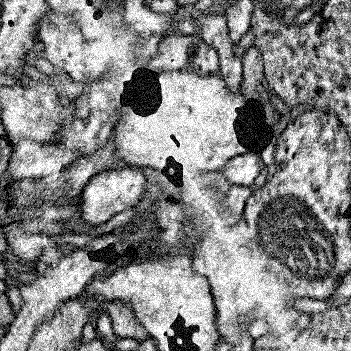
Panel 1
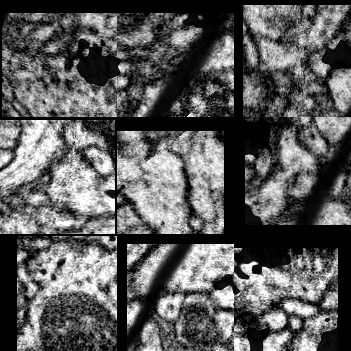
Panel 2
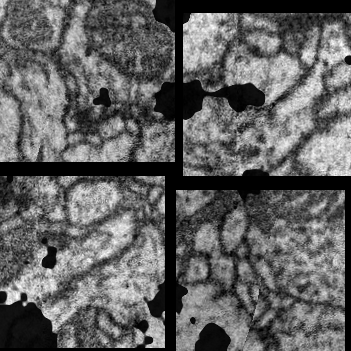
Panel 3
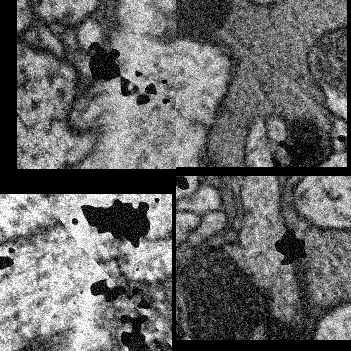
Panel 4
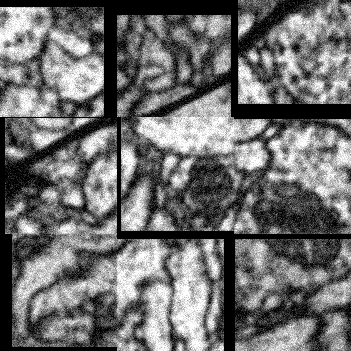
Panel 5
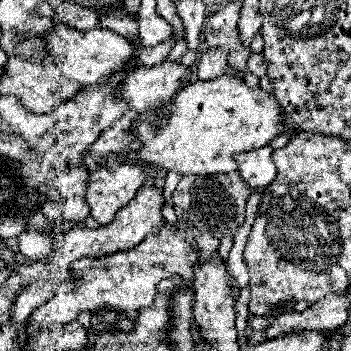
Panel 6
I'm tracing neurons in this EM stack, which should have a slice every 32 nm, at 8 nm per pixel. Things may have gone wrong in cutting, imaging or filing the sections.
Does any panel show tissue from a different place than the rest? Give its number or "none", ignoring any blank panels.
4

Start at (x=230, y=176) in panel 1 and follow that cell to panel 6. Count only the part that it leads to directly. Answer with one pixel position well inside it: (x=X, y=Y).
(x=256, y=167)

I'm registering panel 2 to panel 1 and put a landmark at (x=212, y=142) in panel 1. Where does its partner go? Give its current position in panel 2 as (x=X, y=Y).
(x=194, y=261)

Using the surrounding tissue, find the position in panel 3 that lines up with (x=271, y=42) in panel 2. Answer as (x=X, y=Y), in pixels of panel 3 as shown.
(x=198, y=168)

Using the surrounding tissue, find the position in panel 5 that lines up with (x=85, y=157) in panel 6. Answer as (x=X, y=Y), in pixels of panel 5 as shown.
(x=85, y=143)

